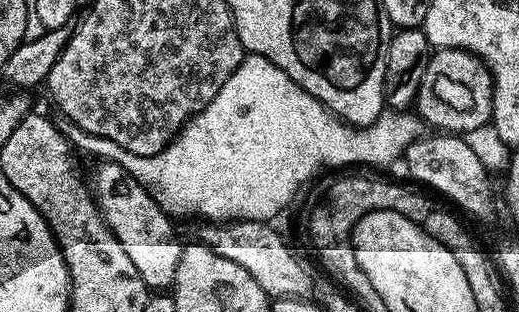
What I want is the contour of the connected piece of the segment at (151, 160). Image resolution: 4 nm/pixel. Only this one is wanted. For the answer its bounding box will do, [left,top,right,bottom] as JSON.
[118,53,425,221]

